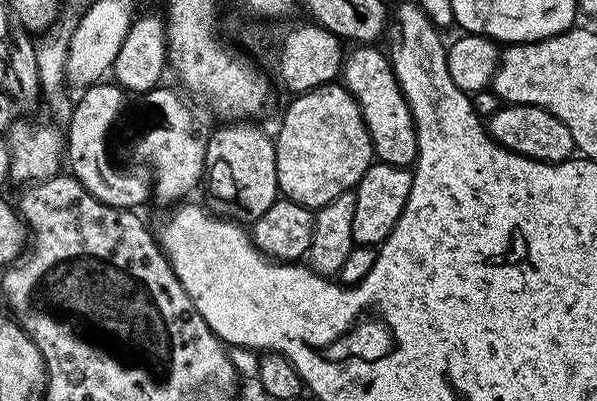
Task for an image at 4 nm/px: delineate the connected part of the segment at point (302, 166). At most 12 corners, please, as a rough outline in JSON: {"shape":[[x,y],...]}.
{"shape":[[339,82],[297,94],[275,136],[280,195],[309,209],[355,188],[369,160]]}

